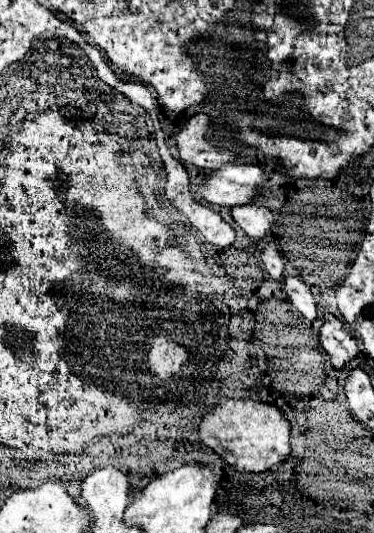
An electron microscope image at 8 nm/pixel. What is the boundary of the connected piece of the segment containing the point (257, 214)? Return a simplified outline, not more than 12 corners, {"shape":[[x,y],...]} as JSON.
{"shape":[[255,203],[235,205],[231,217],[251,239],[263,239],[271,211]]}

